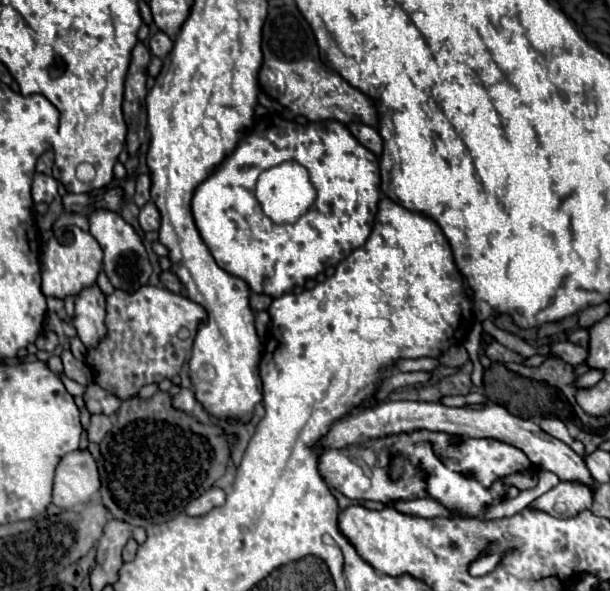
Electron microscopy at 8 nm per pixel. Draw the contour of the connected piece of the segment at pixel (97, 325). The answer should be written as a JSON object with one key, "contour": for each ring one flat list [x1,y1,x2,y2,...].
{"contour":[[92,284,90,288,84,288,76,296,76,308,74,308,74,318,72,326,78,332,78,338,84,342,86,348,96,346,104,334,104,316,106,316,106,302,104,294,98,288,98,284]]}

